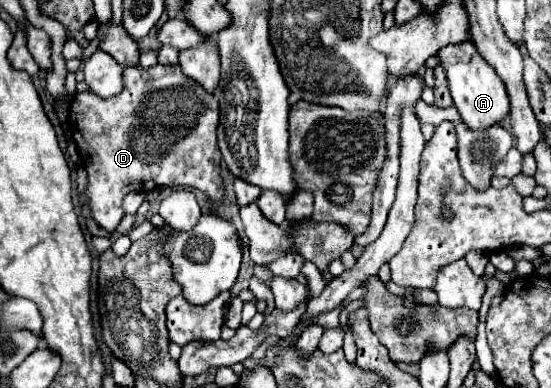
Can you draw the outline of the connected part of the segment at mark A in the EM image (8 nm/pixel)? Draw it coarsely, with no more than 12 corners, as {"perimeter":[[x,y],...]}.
{"perimeter":[[473,44],[445,46],[455,108],[471,130],[509,114],[503,80]]}

